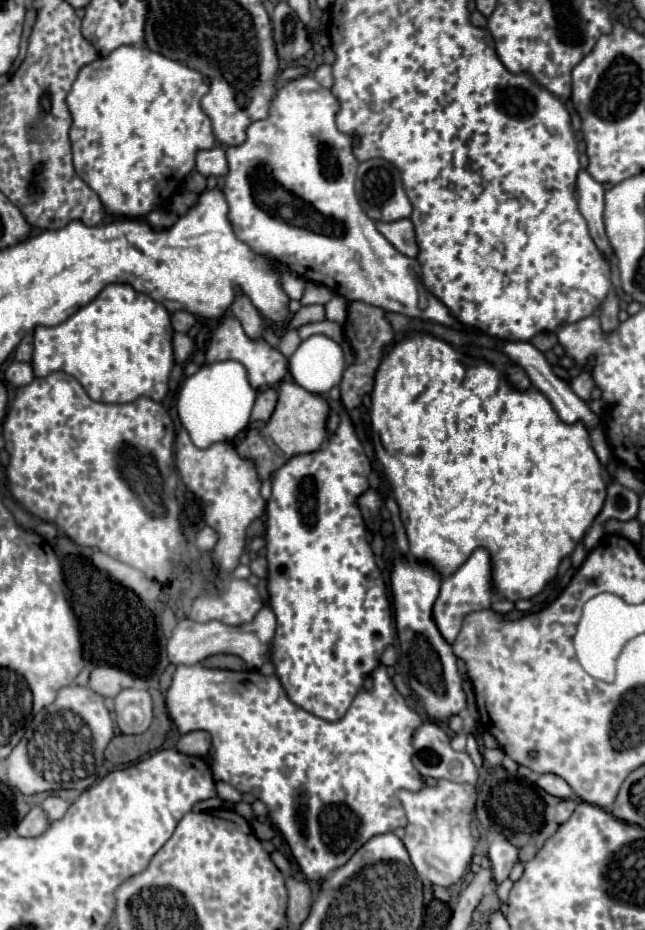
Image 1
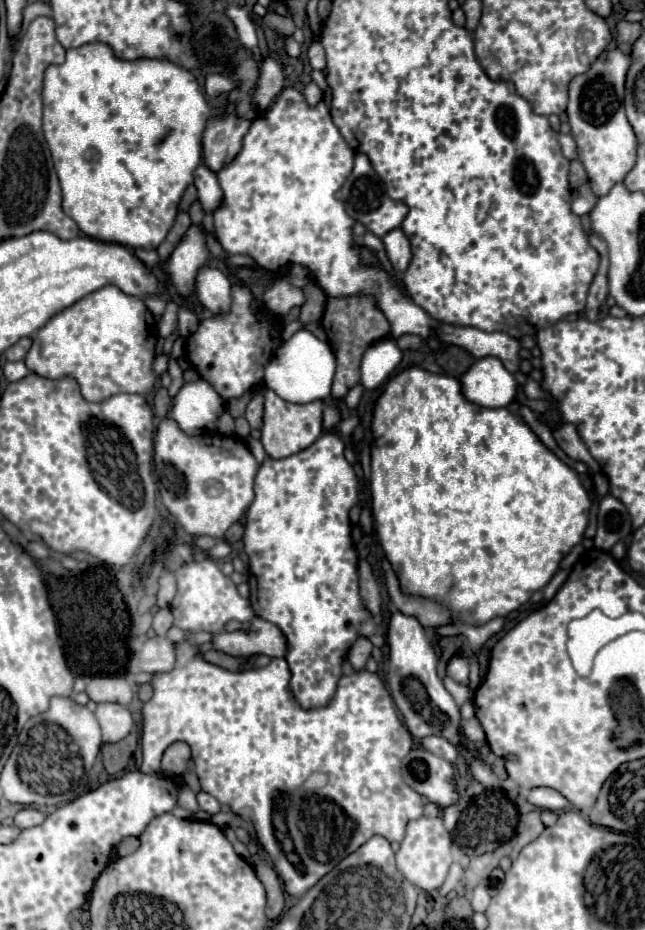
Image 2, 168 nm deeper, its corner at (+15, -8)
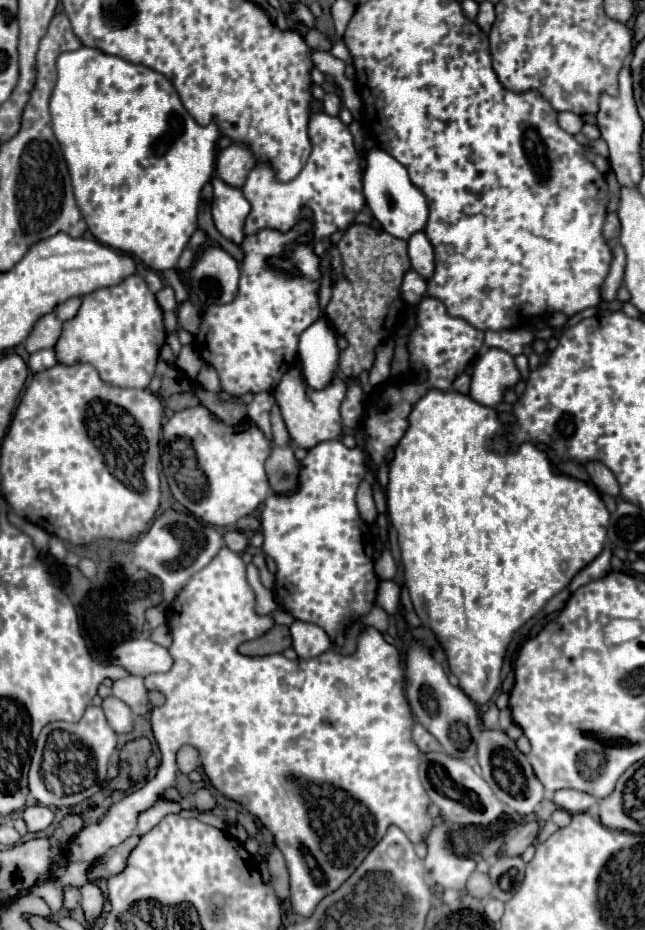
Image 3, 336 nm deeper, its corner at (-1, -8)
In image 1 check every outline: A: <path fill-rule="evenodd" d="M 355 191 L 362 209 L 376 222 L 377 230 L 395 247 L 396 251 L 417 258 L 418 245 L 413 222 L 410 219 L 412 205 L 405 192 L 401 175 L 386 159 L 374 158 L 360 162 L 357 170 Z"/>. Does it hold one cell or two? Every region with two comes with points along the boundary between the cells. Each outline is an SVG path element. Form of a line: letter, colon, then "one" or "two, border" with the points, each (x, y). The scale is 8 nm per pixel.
A: two, border (409, 218), (399, 218), (392, 221), (379, 220), (376, 222)

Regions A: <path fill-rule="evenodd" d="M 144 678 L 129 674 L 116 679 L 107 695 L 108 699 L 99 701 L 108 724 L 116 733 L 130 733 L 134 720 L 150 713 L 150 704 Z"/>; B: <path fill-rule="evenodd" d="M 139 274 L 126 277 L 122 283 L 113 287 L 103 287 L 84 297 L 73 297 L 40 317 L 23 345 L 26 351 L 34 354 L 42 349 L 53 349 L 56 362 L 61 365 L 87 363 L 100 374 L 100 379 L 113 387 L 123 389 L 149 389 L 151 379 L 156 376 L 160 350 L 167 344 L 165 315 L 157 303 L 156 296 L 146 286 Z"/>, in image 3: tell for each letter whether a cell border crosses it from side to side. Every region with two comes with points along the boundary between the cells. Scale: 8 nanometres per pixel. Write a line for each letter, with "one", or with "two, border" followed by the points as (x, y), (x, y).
A: two, border (109, 694), (119, 698), (136, 717)
B: two, border (81, 298), (75, 314), (62, 324), (53, 348)

